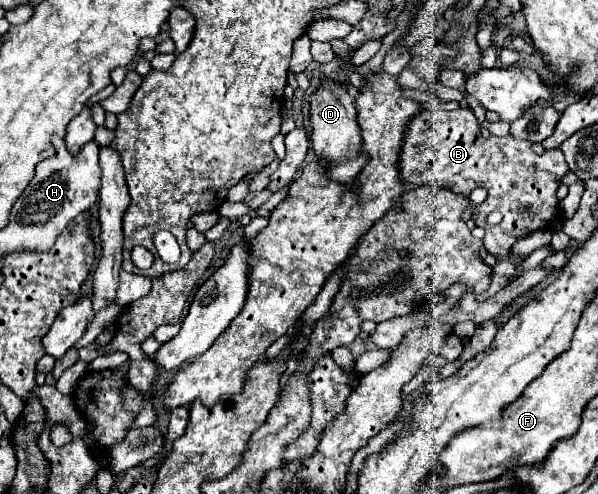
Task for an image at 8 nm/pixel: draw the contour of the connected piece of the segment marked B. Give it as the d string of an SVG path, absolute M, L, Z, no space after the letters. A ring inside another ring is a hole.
M432 107L420 111L408 125L400 153L400 173L408 183L436 183L462 195L470 195L477 187L486 189L488 197L476 207L474 221L486 231L482 239L484 249L498 259L504 259L520 237L558 225L560 209L556 189L560 179L568 173L568 165L560 149L536 155L532 143L514 139L512 135L484 139L476 117L468 107L456 111L440 111ZM490 211L500 211L504 215L500 225L490 227L486 223Z

